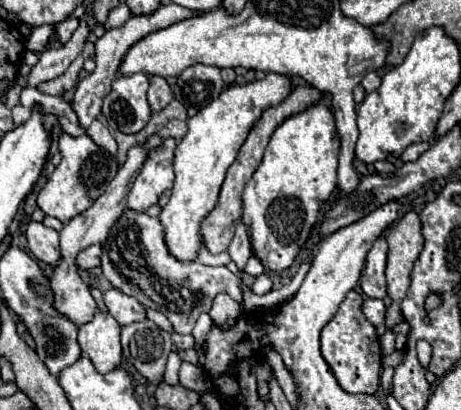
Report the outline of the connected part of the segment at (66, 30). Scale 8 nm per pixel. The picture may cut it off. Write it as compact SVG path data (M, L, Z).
M70 17L70 19L66 19L64 23L60 23L60 25L58 25L56 33L60 35L60 43L62 43L62 45L64 45L66 41L70 41L72 33L76 31L76 27L78 27L78 19L76 19L76 17Z

